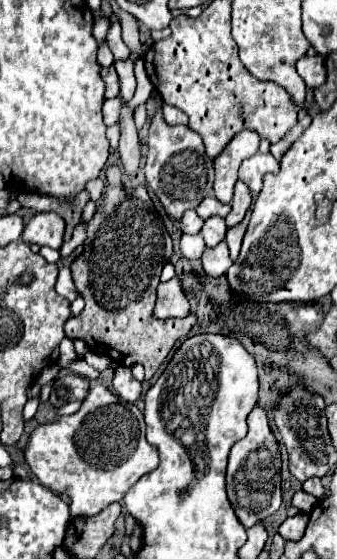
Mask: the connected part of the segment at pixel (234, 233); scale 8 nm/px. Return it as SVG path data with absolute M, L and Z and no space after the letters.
M252 208L248 210L245 215L245 219L243 219L239 225L235 225L235 227L227 229L227 237L225 237L225 241L227 241L227 245L229 245L229 251L231 251L231 259L237 259L237 255L239 255L239 249L241 249L241 241L243 241L243 235L245 235L245 229L247 229L247 223L249 223L251 214Z

